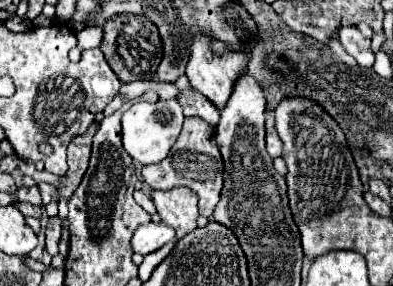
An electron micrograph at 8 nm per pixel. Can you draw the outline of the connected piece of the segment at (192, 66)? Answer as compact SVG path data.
M203 33L203 37L195 37L195 41L191 45L191 57L187 63L187 77L195 91L203 93L215 107L221 109L221 107L225 107L225 103L231 95L231 87L233 87L235 79L245 71L249 57L243 53L231 51L231 49L225 49L221 55L215 55L211 49L213 41L215 39L209 33Z

